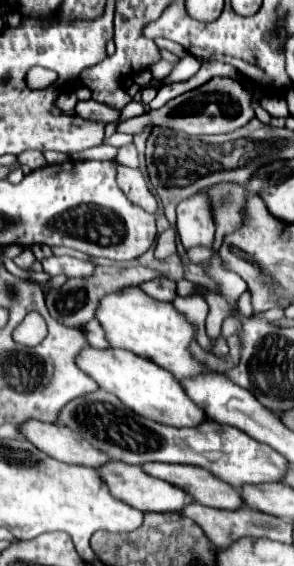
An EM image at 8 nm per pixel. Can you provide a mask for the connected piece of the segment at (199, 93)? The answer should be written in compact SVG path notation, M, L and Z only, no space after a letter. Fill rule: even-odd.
M210 80L204 86L190 90L174 100L170 100L160 110L150 110L138 118L130 118L126 122L118 124L118 132L126 134L138 134L144 130L144 126L166 126L176 132L192 134L192 136L206 136L206 134L228 134L244 124L248 124L254 118L254 110L250 106L250 98L246 98L246 90L240 90L238 80Z

